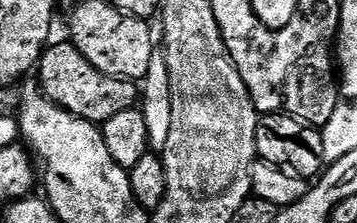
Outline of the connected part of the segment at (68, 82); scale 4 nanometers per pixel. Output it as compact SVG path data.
M66 40L47 47L39 62L39 76L39 87L50 102L95 124L108 121L118 112L133 109L140 98L139 87L133 81L112 78L99 72L94 65L89 64L73 43Z

